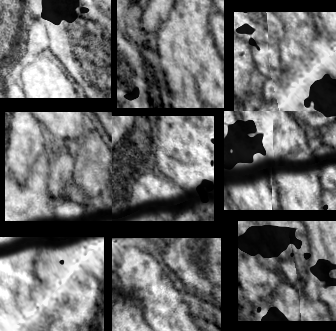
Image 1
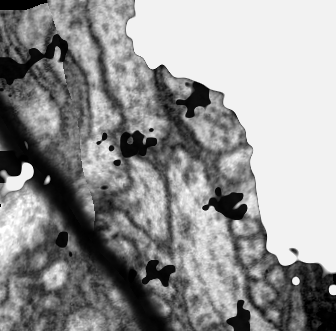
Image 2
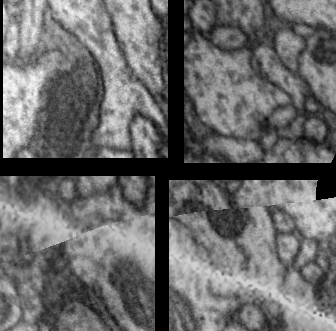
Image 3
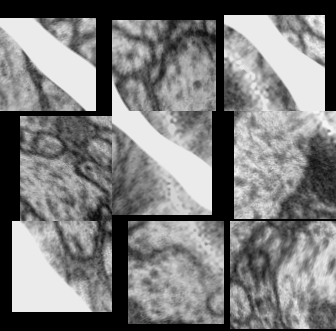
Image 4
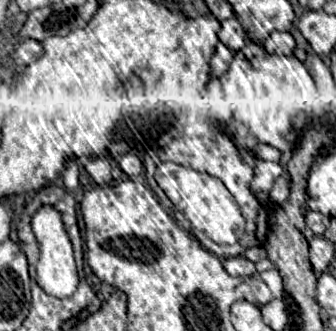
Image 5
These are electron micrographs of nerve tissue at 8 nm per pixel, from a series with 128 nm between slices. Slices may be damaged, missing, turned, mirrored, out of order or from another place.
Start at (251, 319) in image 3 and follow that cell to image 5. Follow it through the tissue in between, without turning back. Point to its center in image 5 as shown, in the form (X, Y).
(274, 312)

